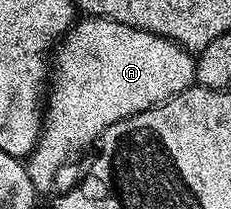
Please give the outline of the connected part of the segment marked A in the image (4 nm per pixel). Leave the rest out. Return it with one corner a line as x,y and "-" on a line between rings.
85,16
77,20
55,46
55,57
56,69
54,65
50,73
40,138
26,158
30,183
34,183
38,191
50,188
60,164
71,153
86,148
88,144
91,146
106,131
106,127
169,101
174,95
192,88
196,80
196,57
181,45
138,27
126,27
126,23
114,23
105,17

